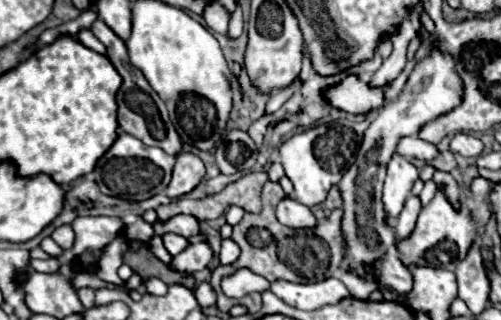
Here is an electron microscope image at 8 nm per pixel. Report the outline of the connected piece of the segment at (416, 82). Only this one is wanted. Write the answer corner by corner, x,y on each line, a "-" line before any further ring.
430,32
428,54
414,64
402,92
394,100
390,100
382,110
378,110
376,118
364,132
354,166
350,166
350,170
346,170
346,174
340,180
340,192
344,200
342,232
348,246
344,260
354,274
372,280
370,272
366,272
366,264
372,264
376,258
380,258
386,252
388,246
394,246
396,242
392,228
384,222
384,210
380,198
386,176
386,164
396,152
398,140
404,136
418,134
422,126
454,110
460,104
462,104
462,80
458,78
458,74
454,74
454,58
450,58
450,54
446,54
438,46
438,38
434,38
434,32

